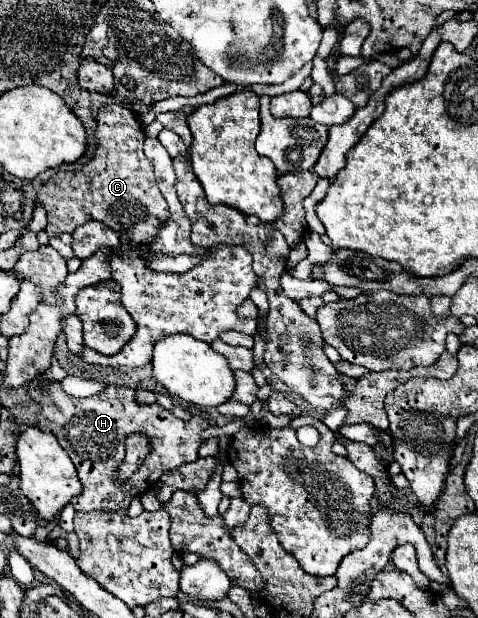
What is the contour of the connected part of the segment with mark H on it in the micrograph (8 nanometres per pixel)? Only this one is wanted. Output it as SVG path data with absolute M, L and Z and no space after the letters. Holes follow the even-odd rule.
M33 380L27 386L27 392L41 406L41 416L35 426L43 432L55 434L59 438L61 448L69 454L77 468L83 492L75 496L71 504L75 510L81 512L127 510L133 496L141 496L151 486L155 488L165 472L197 460L197 452L203 444L201 432L209 426L209 422L201 416L193 416L189 422L183 422L157 402L139 404L135 390L127 386L107 386L97 396L73 398L63 392L59 382L45 382L45 386L37 386L37 382ZM133 432L143 434L147 438L155 438L155 444L153 450L141 462L139 470L125 482L117 482L115 472L125 458L125 436Z

